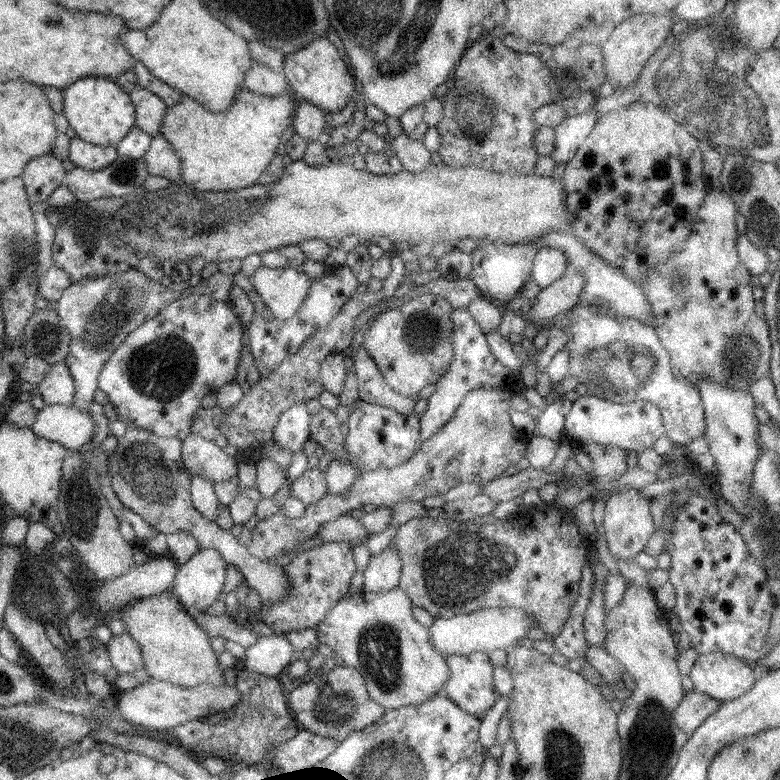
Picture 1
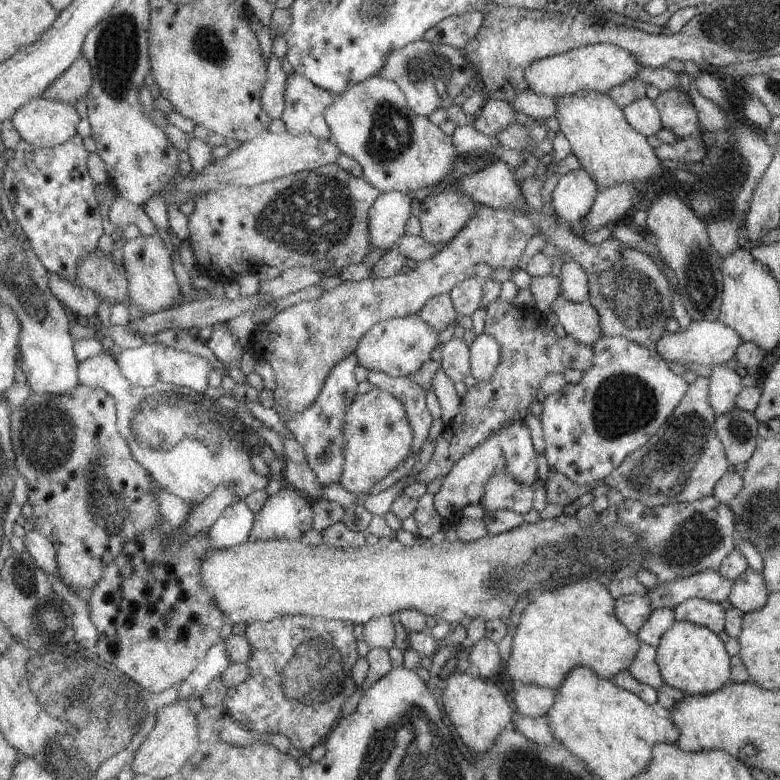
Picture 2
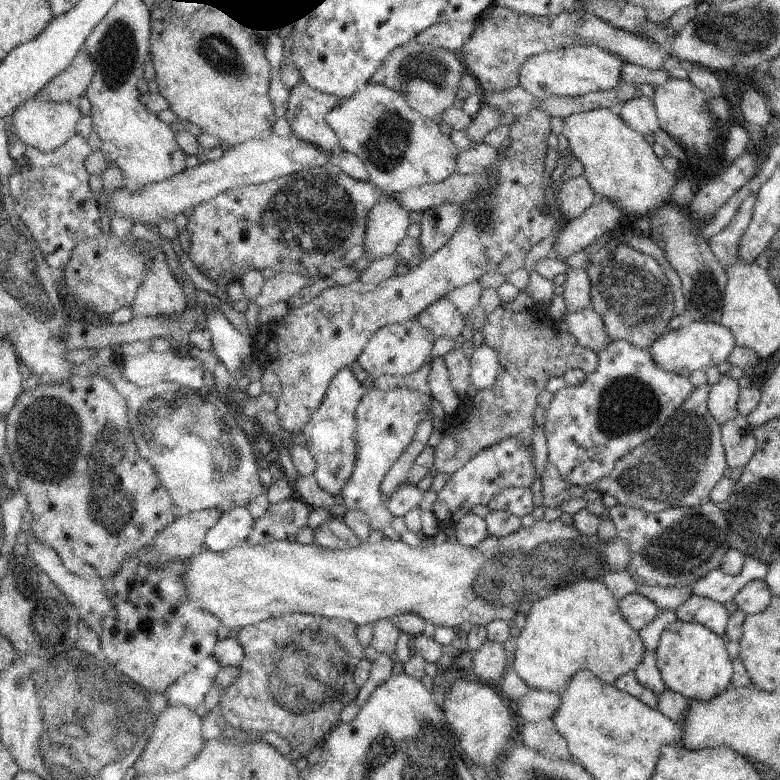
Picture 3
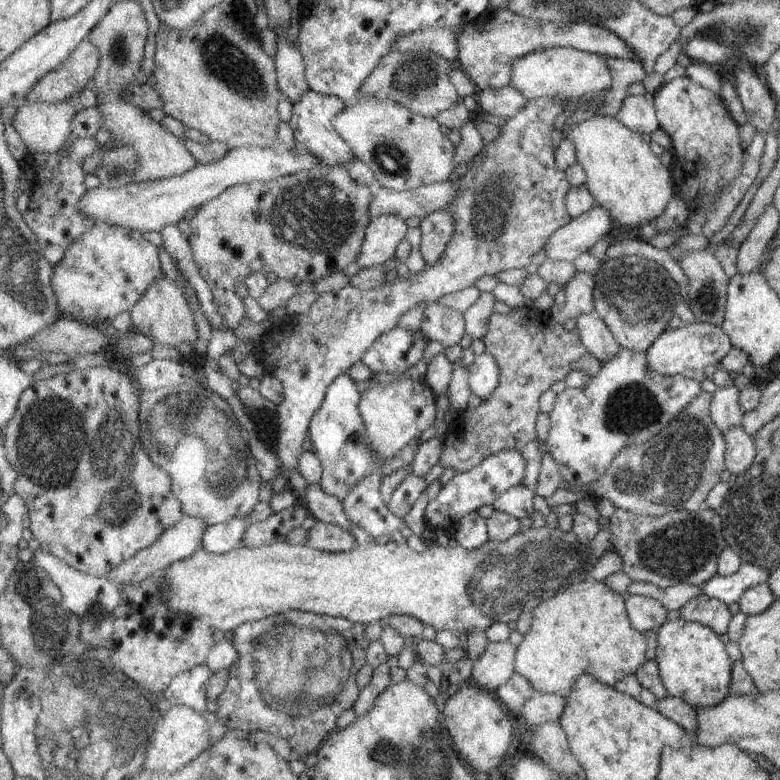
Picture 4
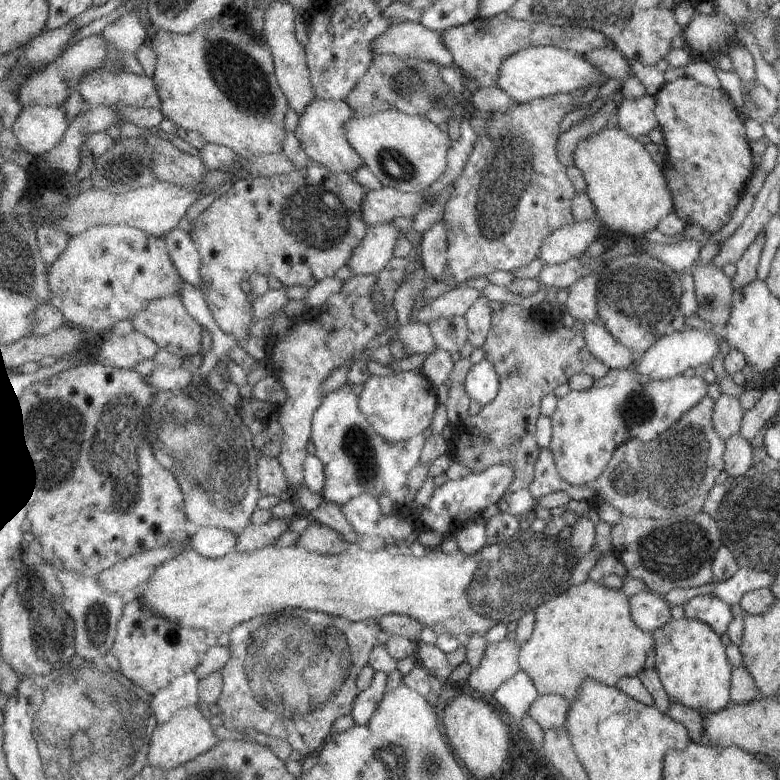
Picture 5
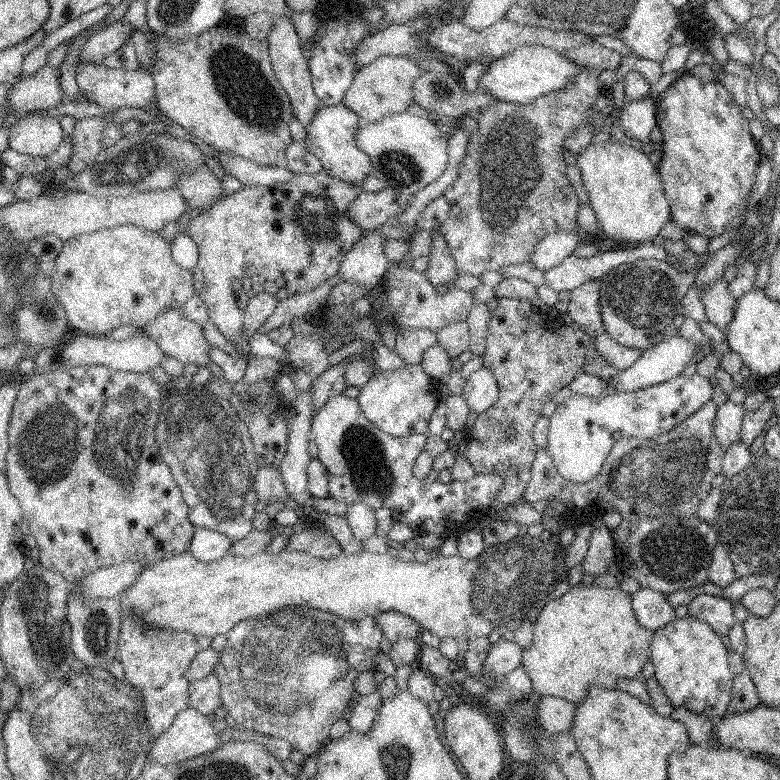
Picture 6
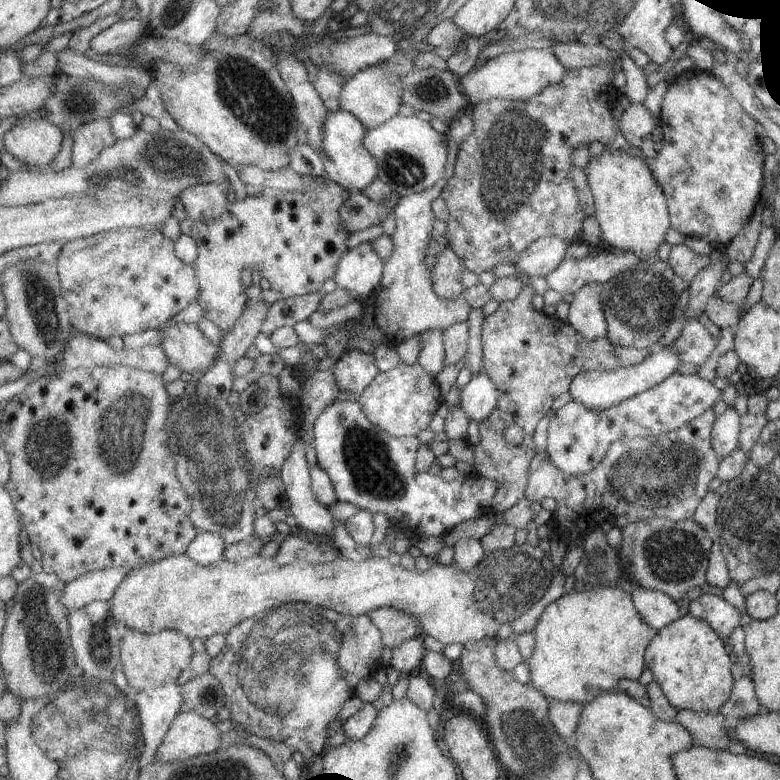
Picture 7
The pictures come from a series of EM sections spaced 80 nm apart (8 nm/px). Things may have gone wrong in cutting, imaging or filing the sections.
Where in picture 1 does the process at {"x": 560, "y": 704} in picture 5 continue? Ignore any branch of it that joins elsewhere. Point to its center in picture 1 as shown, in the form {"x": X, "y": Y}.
{"x": 257, "y": 79}

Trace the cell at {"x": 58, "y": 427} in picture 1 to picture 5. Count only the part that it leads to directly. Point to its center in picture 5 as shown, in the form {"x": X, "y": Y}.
{"x": 670, "y": 355}

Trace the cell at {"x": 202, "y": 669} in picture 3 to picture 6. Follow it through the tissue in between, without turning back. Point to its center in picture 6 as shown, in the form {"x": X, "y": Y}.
{"x": 162, "y": 706}

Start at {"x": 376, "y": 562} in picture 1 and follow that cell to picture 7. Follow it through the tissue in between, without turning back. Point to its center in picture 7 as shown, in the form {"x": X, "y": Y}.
{"x": 362, "y": 270}

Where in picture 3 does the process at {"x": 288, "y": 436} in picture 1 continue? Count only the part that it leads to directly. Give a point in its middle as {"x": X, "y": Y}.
{"x": 485, "y": 365}

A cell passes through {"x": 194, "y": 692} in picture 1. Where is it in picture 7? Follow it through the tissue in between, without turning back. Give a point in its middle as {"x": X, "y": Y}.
{"x": 521, "y": 75}

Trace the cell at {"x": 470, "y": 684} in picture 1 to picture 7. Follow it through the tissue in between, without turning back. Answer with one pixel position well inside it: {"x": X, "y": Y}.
{"x": 347, "y": 160}

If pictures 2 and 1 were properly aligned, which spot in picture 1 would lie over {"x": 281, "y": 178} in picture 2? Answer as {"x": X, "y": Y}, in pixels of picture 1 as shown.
{"x": 491, "y": 606}

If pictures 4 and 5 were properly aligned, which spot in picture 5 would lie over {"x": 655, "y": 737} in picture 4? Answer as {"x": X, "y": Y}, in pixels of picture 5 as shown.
{"x": 655, "y": 737}

